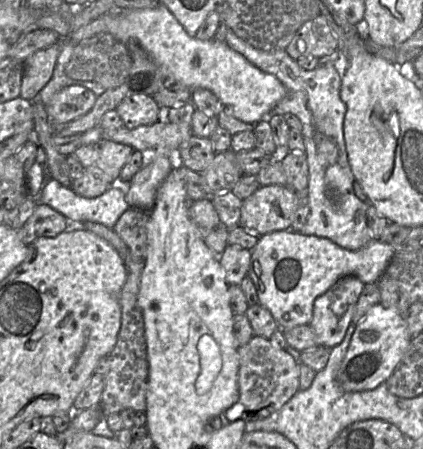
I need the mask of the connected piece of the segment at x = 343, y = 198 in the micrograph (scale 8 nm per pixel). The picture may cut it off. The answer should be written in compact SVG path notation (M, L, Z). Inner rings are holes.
M228 27L224 41L231 49L242 54L254 66L265 73L274 75L285 86L287 91L285 97L276 104L273 110L264 119L273 114L285 115L286 113L291 113L297 116L302 123L301 135L304 140L304 152L309 169L306 195L310 212L305 225L299 232L304 235L327 238L338 246L351 251L365 247L372 240L370 230L367 226L366 212L368 204L361 201L354 193L353 184L355 177L349 164L343 129L347 108L340 98L342 69L344 70L344 65L347 64L347 56L340 52L340 58L337 63L326 63L323 66L317 66L313 70L305 70L298 65L296 60L288 55L285 49L270 51L257 49L239 38Z

